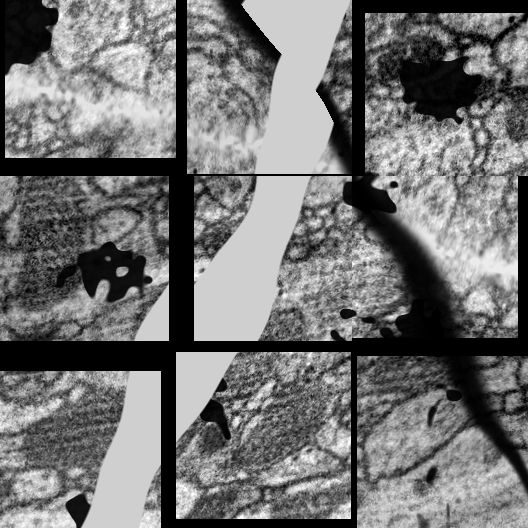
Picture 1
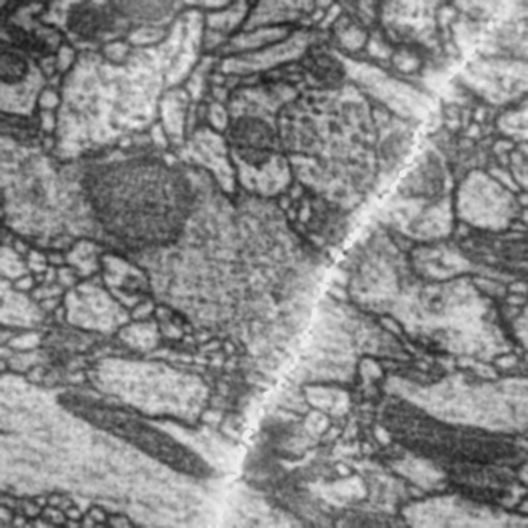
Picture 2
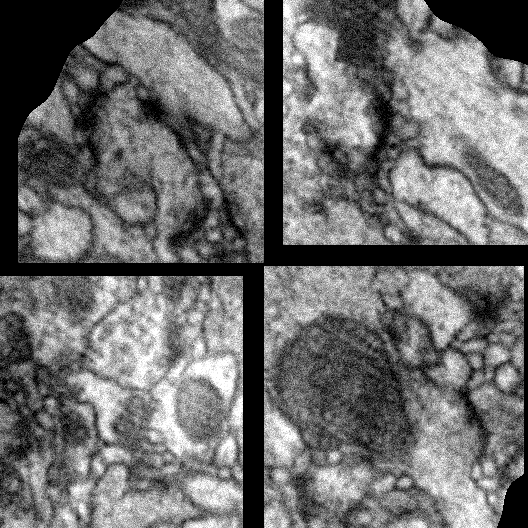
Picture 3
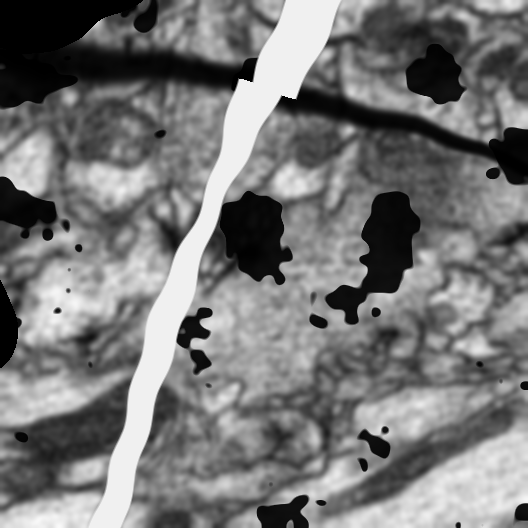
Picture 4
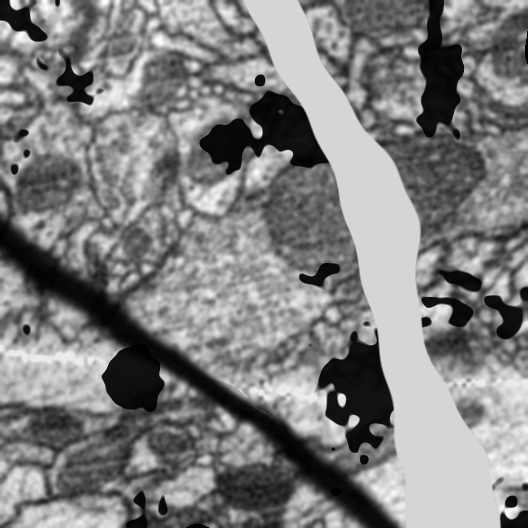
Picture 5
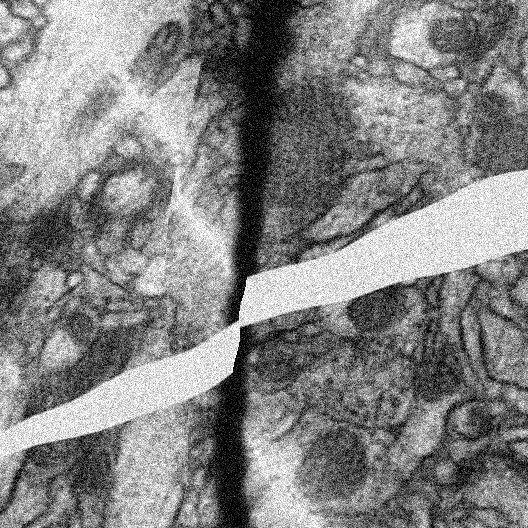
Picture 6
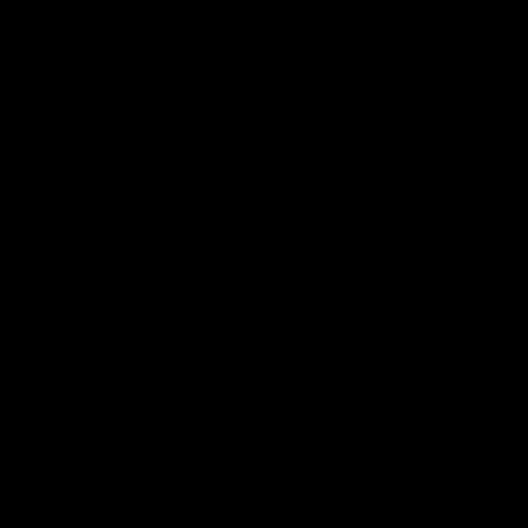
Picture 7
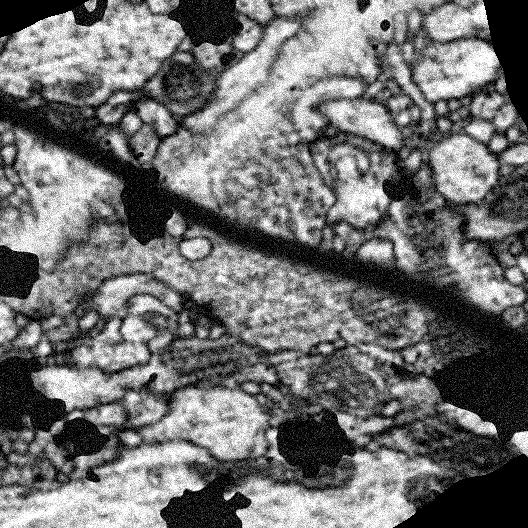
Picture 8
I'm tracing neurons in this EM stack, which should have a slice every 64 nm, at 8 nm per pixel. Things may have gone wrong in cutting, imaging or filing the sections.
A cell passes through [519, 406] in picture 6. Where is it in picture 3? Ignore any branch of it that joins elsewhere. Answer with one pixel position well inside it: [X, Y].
[81, 502]

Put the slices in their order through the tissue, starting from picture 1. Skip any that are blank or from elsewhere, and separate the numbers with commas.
1, 8, 4, 2, 6, 5, 3

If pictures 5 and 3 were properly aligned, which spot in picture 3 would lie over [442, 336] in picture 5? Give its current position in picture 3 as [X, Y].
[467, 302]

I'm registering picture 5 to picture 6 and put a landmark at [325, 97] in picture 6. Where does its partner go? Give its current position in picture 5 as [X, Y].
[459, 156]

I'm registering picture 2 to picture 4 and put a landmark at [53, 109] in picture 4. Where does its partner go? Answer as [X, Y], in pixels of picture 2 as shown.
[470, 158]

